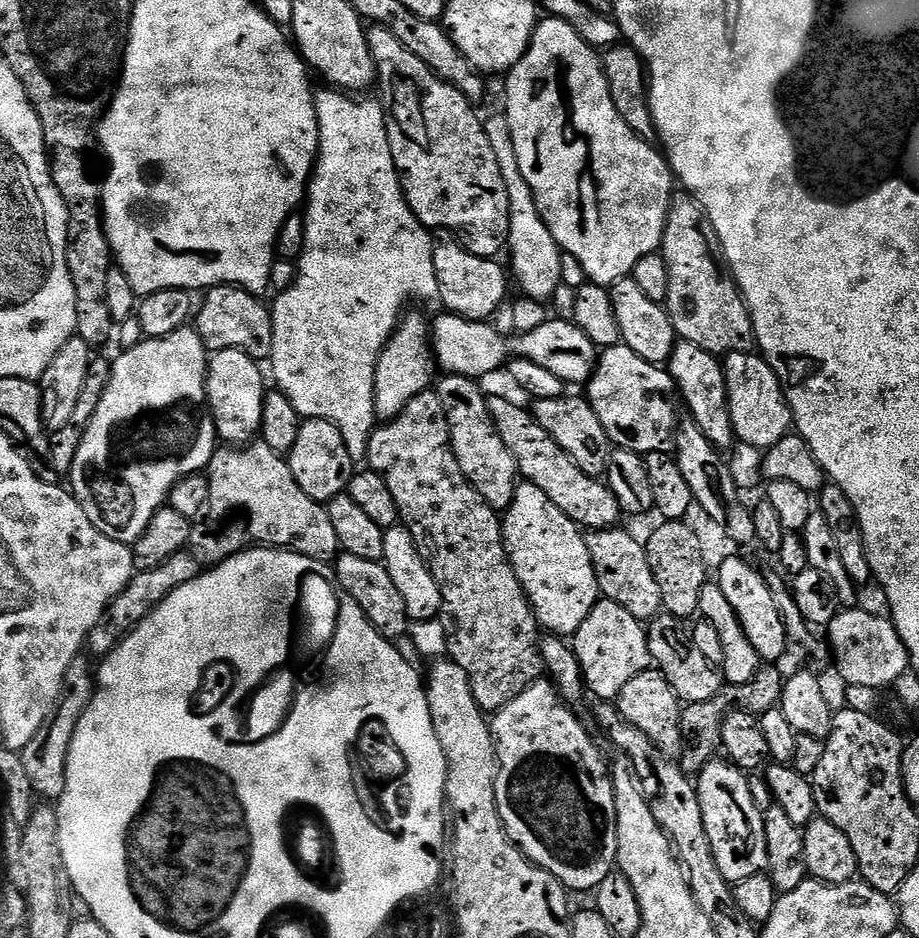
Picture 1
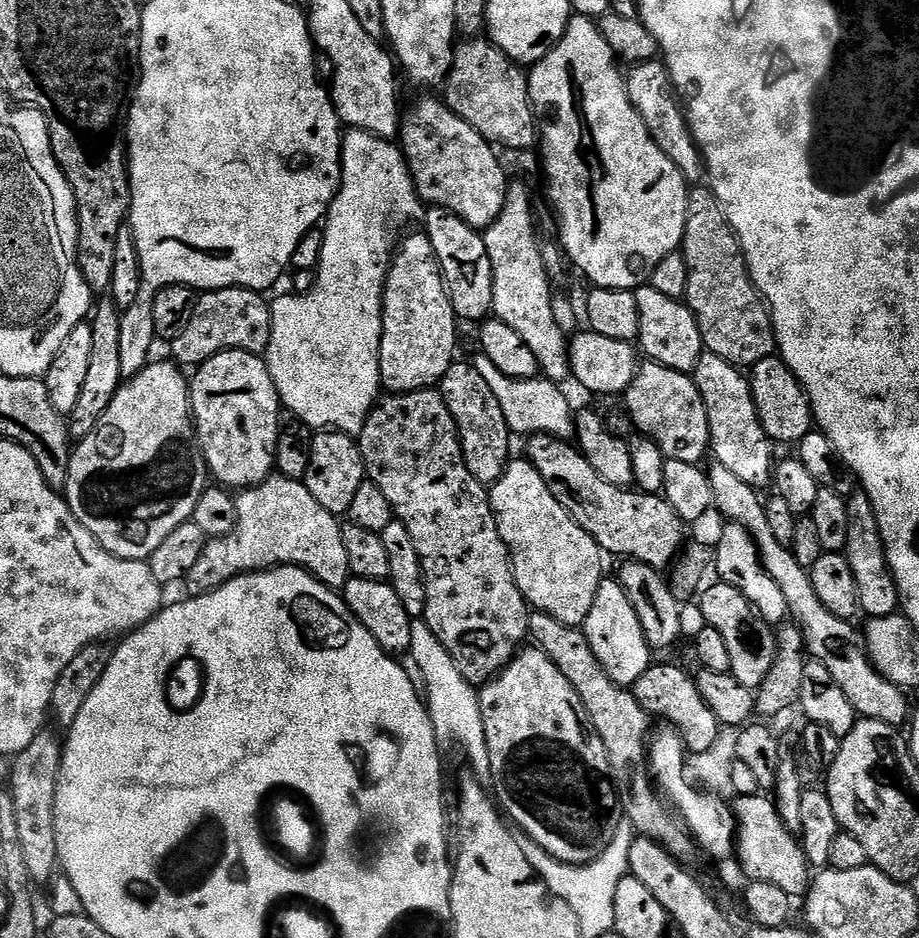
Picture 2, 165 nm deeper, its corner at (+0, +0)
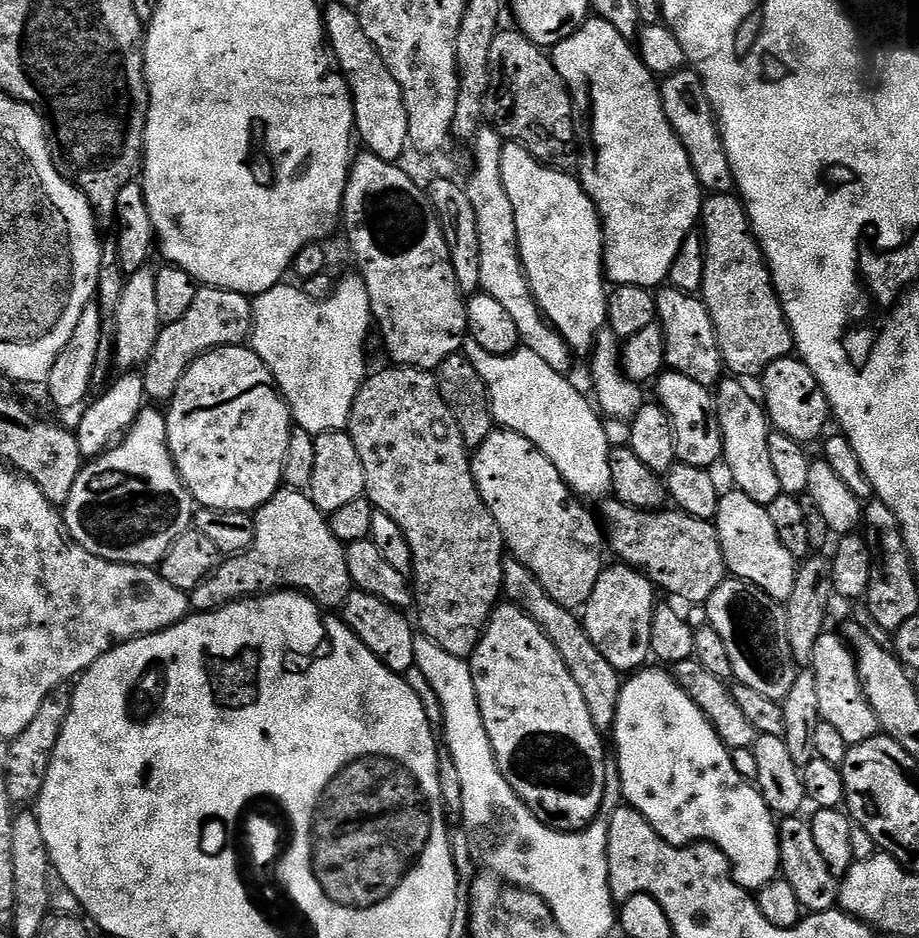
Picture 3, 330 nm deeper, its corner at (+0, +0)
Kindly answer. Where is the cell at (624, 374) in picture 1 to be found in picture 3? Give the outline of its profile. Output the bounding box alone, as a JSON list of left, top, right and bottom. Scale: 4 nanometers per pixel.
[654,370,724,469]

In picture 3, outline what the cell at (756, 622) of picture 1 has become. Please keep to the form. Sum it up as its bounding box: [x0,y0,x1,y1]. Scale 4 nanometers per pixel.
[714,490,798,602]

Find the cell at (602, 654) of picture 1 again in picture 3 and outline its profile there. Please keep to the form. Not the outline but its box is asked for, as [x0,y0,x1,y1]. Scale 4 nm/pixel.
[582,566,658,674]

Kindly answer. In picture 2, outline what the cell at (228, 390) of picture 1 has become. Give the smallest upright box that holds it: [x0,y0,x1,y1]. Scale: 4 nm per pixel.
[190,349,282,490]

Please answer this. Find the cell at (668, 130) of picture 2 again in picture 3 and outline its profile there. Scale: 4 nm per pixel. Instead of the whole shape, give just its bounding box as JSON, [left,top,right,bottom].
[659,70,734,193]

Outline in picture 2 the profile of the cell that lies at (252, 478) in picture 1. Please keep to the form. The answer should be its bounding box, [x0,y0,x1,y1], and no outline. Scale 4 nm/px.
[186,474,350,596]

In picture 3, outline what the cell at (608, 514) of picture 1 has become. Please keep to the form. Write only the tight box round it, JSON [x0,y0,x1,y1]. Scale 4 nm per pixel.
[603,498,726,605]

